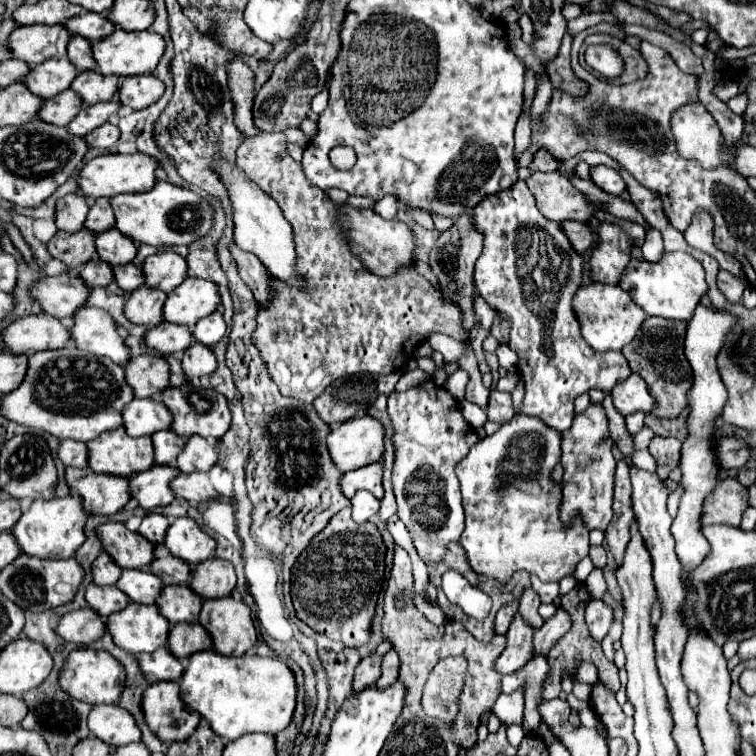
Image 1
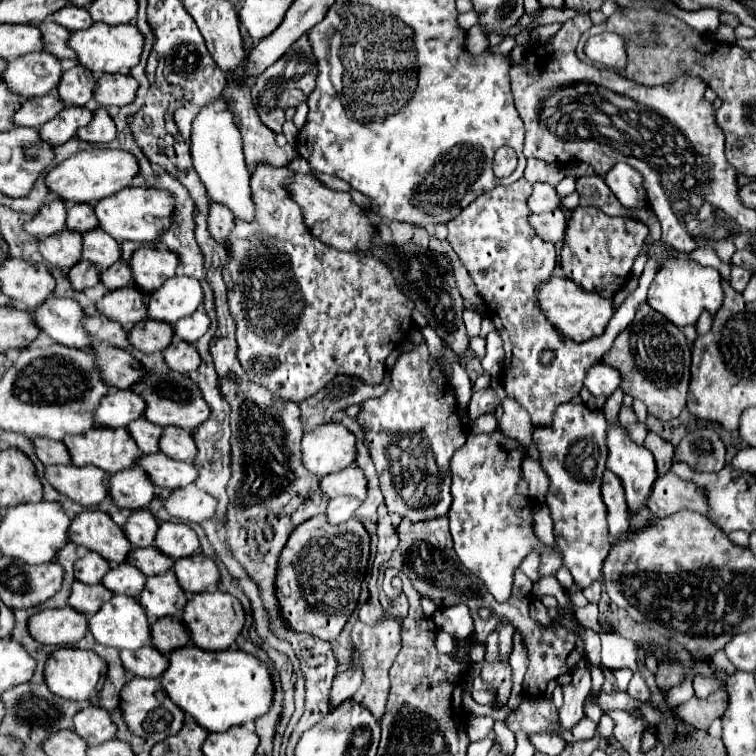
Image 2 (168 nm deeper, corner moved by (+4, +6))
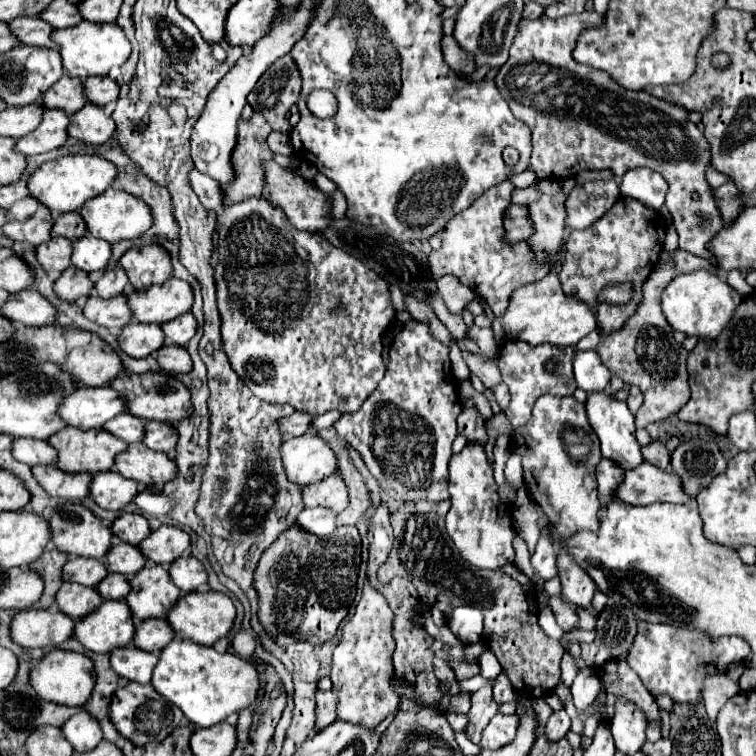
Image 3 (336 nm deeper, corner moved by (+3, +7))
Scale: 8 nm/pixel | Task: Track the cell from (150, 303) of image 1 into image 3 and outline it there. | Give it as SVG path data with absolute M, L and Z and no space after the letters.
M119 294L115 298L99 298L91 296L83 308L85 318L93 320L99 326L105 326L109 330L121 330L131 322L129 318L129 306L125 306L125 294Z

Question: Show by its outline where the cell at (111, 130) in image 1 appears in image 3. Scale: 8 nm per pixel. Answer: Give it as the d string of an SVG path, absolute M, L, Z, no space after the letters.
M87 102L79 112L71 116L71 124L67 128L69 136L79 138L85 144L105 144L115 134L115 122L105 116L103 108Z

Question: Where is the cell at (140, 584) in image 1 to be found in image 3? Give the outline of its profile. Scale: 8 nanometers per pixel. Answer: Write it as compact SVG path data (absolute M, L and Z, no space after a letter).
M107 574L107 578L97 584L99 594L105 600L123 600L125 594L129 594L129 578L123 574Z

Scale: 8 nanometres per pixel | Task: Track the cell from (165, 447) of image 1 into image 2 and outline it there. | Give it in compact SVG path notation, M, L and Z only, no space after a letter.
M140 417L140 419L134 419L126 431L130 431L130 437L134 439L134 443L138 445L138 449L142 453L158 453L158 439L160 439L160 431L162 427L156 427L154 423L148 423L148 419Z

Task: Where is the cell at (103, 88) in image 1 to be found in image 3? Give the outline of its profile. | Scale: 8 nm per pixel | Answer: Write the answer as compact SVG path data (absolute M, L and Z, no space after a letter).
M63 76L61 80L57 80L45 92L43 104L47 108L61 108L61 110L65 110L69 114L75 114L77 110L81 110L81 106L87 104L85 90L83 90L83 82L79 78Z

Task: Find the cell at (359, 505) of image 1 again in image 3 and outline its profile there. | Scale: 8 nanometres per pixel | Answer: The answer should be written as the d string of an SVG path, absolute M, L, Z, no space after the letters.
M321 506L321 508L305 508L299 514L297 524L307 532L313 532L317 536L325 536L335 530L335 520L337 520L337 512L325 510Z

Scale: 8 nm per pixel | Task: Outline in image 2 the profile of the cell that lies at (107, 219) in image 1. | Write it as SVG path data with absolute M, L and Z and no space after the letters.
M70 203L66 205L68 217L66 217L66 229L86 233L96 229L96 215L92 215L92 205L86 203Z

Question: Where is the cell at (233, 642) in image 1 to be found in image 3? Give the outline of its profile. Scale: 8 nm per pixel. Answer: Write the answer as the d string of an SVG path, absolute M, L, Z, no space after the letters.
M209 590L205 594L203 592L191 592L191 594L179 598L177 604L169 610L167 622L171 624L171 628L177 636L193 640L193 642L203 644L203 646L213 646L217 640L225 638L231 632L231 626L235 622L235 614L237 614L235 604L231 602L229 596L215 592L215 590Z

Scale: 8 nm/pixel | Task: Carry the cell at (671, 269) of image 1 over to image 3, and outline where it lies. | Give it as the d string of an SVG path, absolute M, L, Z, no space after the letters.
M693 270L675 276L673 282L669 282L669 286L661 294L661 308L667 322L675 330L699 338L717 338L739 302L741 296L721 276L711 274L707 270Z

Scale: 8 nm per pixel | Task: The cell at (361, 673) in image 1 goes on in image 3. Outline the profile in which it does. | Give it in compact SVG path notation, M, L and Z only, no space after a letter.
M319 690L317 692L317 728L325 728L325 724L337 718L337 690Z

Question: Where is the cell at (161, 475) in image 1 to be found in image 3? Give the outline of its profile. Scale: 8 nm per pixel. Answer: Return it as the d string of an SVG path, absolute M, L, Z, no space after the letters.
M101 472L93 476L91 496L105 510L121 510L139 494L139 484L117 472Z

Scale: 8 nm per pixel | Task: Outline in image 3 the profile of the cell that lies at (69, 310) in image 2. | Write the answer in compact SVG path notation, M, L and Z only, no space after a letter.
M33 288L11 294L3 304L1 314L5 314L9 320L13 318L13 322L21 326L53 326L59 318L55 306Z

